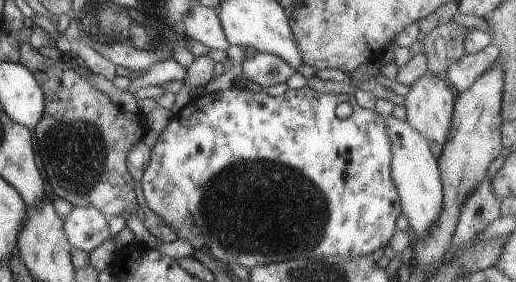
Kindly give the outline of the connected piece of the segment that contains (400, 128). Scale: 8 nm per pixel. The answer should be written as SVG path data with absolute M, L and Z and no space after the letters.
M393 114L381 116L386 121L386 135L390 139L391 174L401 199L401 209L417 237L426 237L442 213L444 190L438 160L430 151L430 142L405 119L396 119Z

